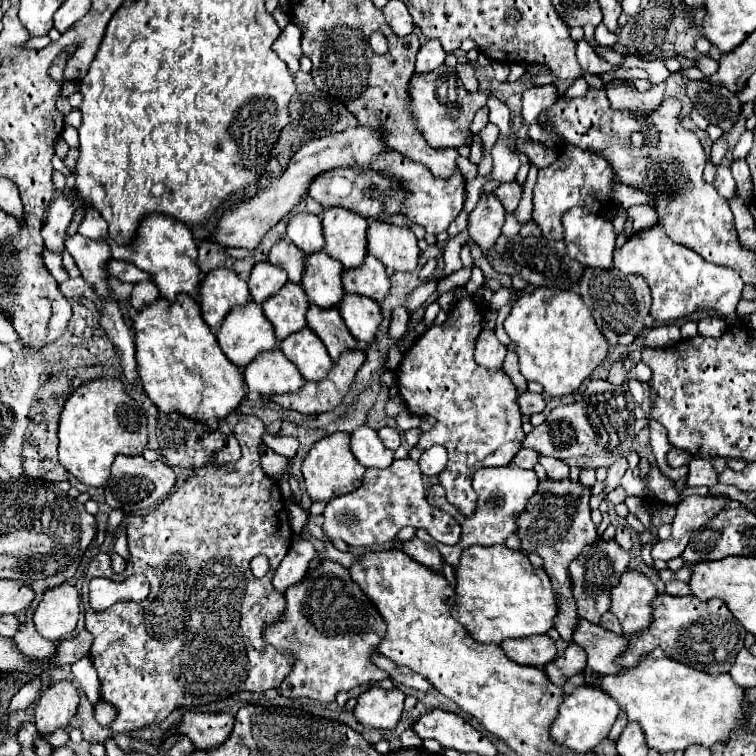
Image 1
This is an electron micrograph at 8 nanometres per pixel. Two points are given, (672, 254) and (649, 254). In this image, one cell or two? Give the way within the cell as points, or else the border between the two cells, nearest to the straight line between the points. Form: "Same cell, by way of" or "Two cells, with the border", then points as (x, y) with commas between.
Same cell, by way of (661, 245)

